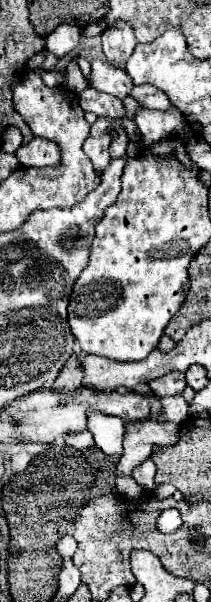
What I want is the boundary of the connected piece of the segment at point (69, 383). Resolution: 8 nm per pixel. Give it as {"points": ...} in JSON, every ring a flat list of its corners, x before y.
{"points":[[72,354,72,358,68,358,68,362,64,364,64,370,60,370,54,386,56,390,72,392,80,386,82,378,84,378,84,370,80,370,80,358,78,354]]}

